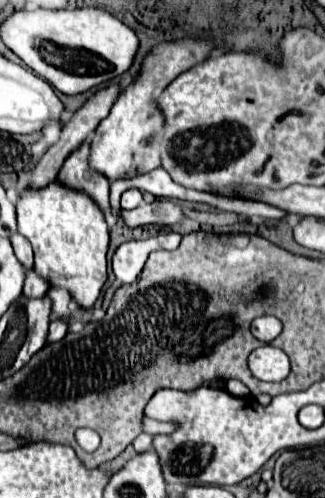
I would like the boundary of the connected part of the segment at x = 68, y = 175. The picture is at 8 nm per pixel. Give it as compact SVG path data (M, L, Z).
M89 139L75 153L71 153L65 159L65 163L57 175L57 183L65 185L73 191L81 191L81 193L89 195L97 203L97 207L105 215L109 215L111 213L109 181L107 181L107 177L89 169L87 155L89 155Z

